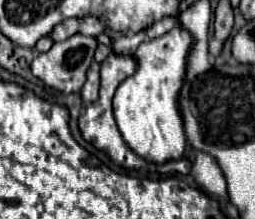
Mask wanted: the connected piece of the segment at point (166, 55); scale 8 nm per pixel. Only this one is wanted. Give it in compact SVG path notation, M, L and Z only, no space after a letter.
M174 26L168 34L142 42L134 52L136 72L128 76L114 92L112 108L114 108L118 130L124 142L146 162L164 164L170 160L180 160L184 154L186 136L182 134L182 118L178 118L178 106L174 106L174 98L178 96L178 86L182 86L182 70L186 70L186 54L190 52L190 46L192 46L190 32L182 30L182 26Z

